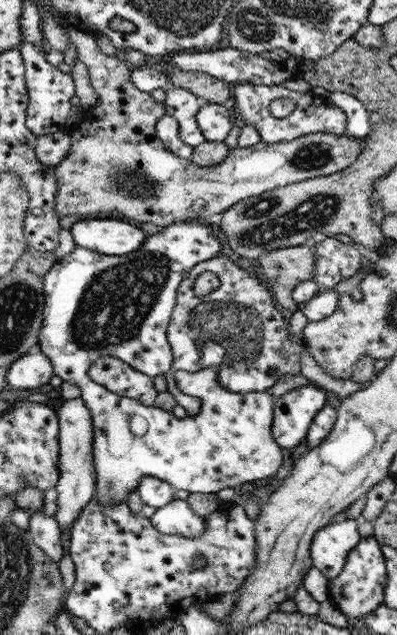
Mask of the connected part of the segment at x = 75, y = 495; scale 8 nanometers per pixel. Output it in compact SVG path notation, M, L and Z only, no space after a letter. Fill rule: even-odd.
M81 398L64 401L58 411L59 421L59 479L56 483L58 510L54 515L60 525L60 531L72 530L73 522L87 503L92 501L96 486L93 453L93 425L89 408Z

